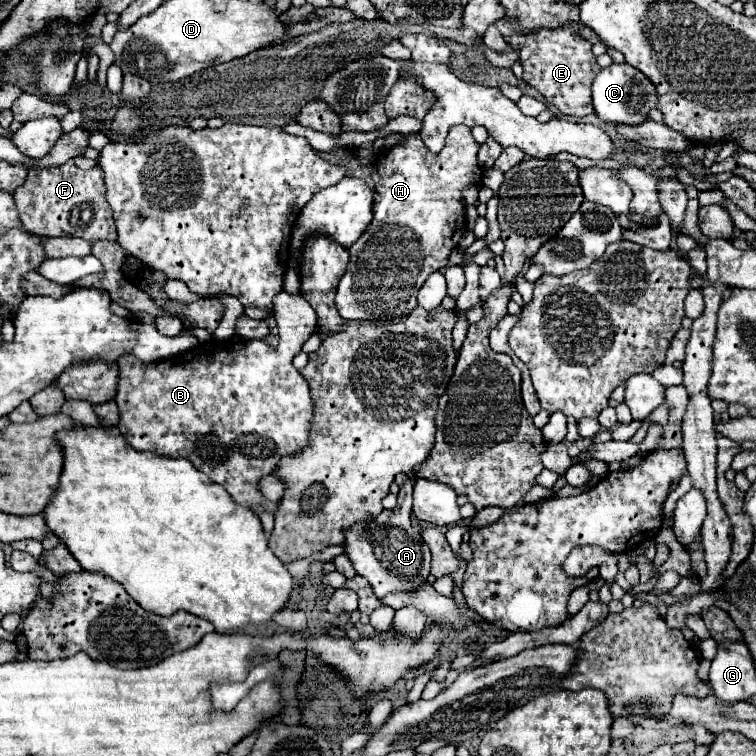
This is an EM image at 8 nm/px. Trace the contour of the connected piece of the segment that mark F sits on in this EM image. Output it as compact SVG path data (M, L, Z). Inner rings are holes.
M74 160L58 168L32 168L26 182L16 190L16 208L22 226L40 236L76 236L90 242L116 240L112 208L104 196L102 170L80 170Z

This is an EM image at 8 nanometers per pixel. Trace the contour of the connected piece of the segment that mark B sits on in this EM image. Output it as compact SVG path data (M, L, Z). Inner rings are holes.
M284 290L280 294L274 296L274 314L278 314L278 334L280 334L280 340L278 340L278 346L270 346L268 342L264 340L212 340L212 342L206 342L206 344L198 344L196 348L184 352L184 354L178 354L170 360L162 360L162 362L156 362L156 364L142 364L138 358L134 356L120 356L118 360L118 368L120 368L120 378L118 378L118 410L120 410L120 432L124 434L126 442L134 448L134 450L150 450L154 454L164 454L164 456L170 456L170 458L186 458L190 460L200 472L204 472L210 480L214 480L216 484L224 486L226 492L244 508L250 508L250 510L258 510L258 508L264 508L266 512L270 512L272 516L276 516L276 502L270 502L262 492L260 492L260 486L258 486L258 480L272 474L276 468L278 468L278 462L280 458L284 456L292 456L296 452L300 452L306 444L308 444L308 438L310 438L310 420L312 420L312 400L310 400L310 392L308 392L308 384L304 380L304 376L292 366L292 358L302 350L302 344L312 336L312 332L316 330L316 312L312 310L312 306L302 298L302 296L292 296L292 294L286 294Z

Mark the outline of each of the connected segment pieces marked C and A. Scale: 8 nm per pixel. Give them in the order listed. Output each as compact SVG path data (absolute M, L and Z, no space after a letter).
M612 64L596 76L592 84L592 104L602 122L636 126L640 120L648 120L648 112L652 108L658 108L658 96L656 86L640 70L632 68L630 64Z
M412 480L400 486L398 506L394 510L384 510L380 516L370 518L364 524L354 524L350 530L346 530L346 554L352 560L356 572L372 584L374 596L378 600L392 592L416 590L430 576L430 550L410 524L412 486Z

